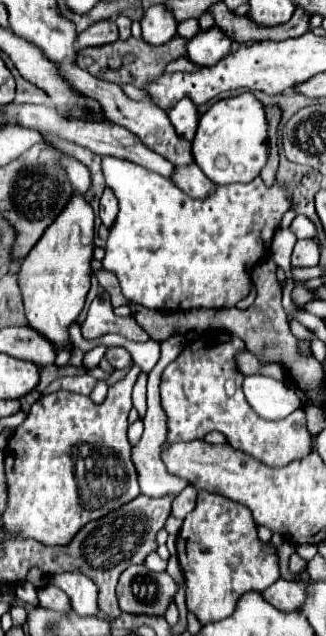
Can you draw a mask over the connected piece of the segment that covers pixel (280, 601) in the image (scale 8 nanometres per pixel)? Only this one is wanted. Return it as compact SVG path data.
M302 572L298 574L296 580L286 580L286 578L276 580L270 588L262 592L262 596L282 612L292 612L302 608L304 600L308 598L308 588L310 588L310 576Z

